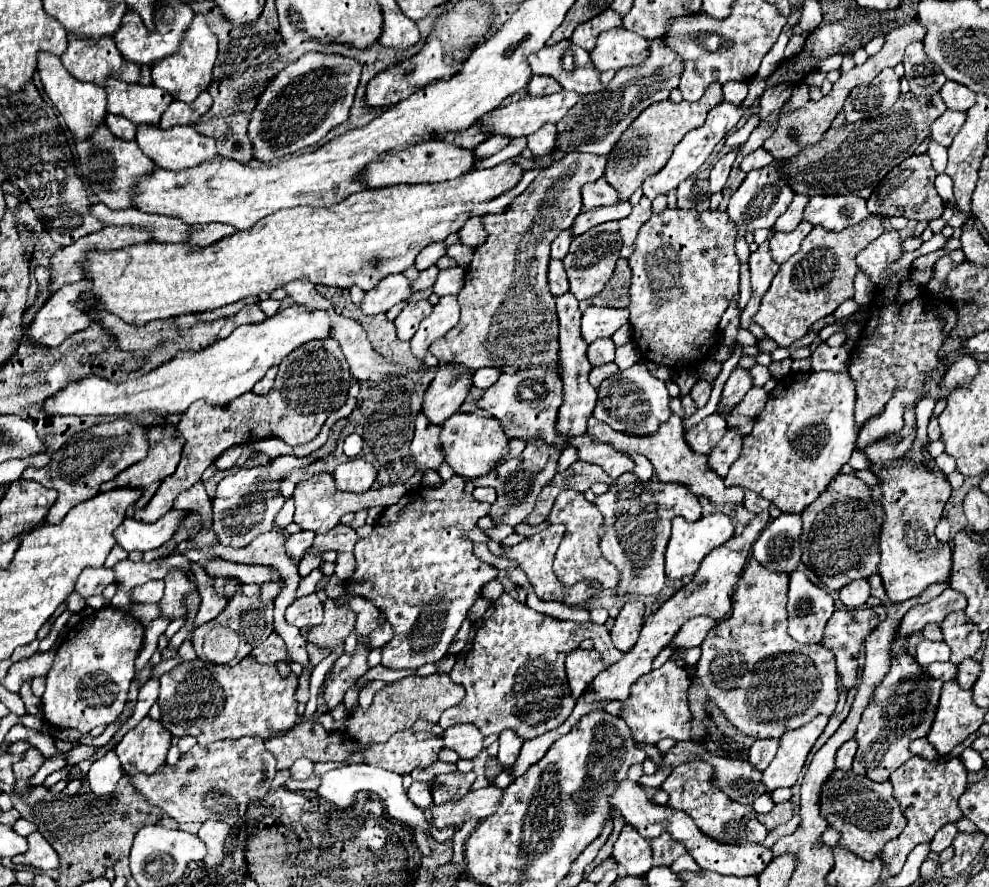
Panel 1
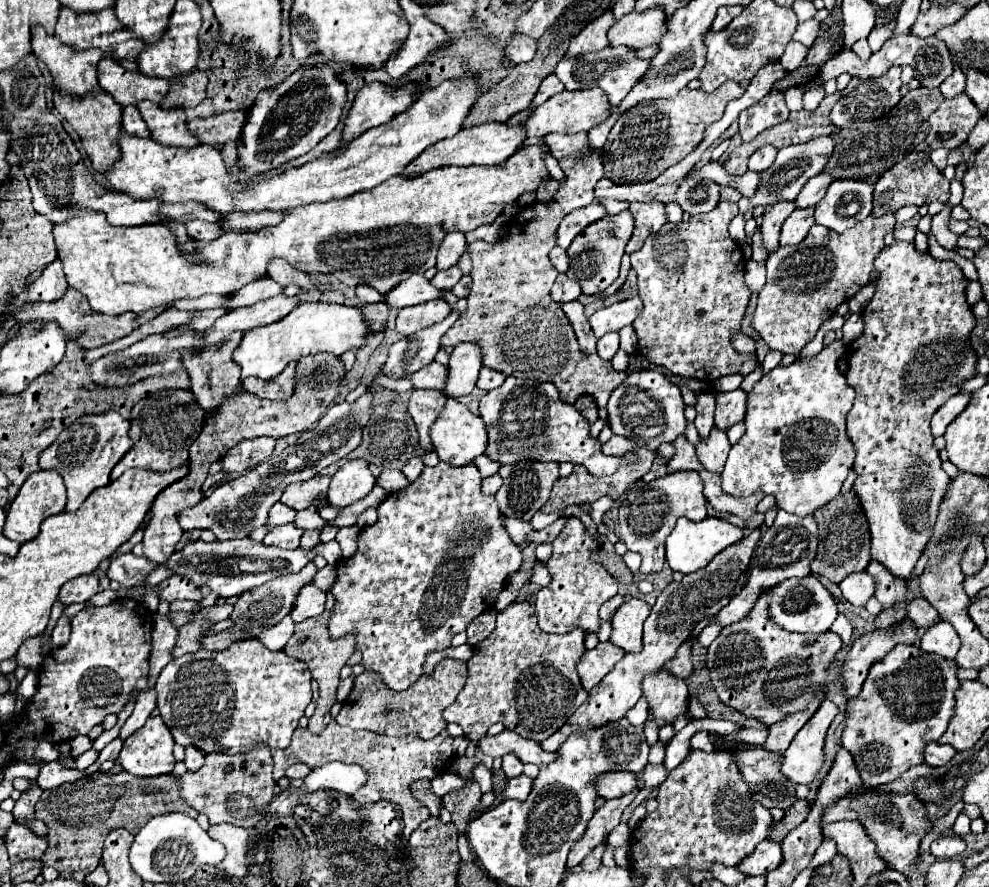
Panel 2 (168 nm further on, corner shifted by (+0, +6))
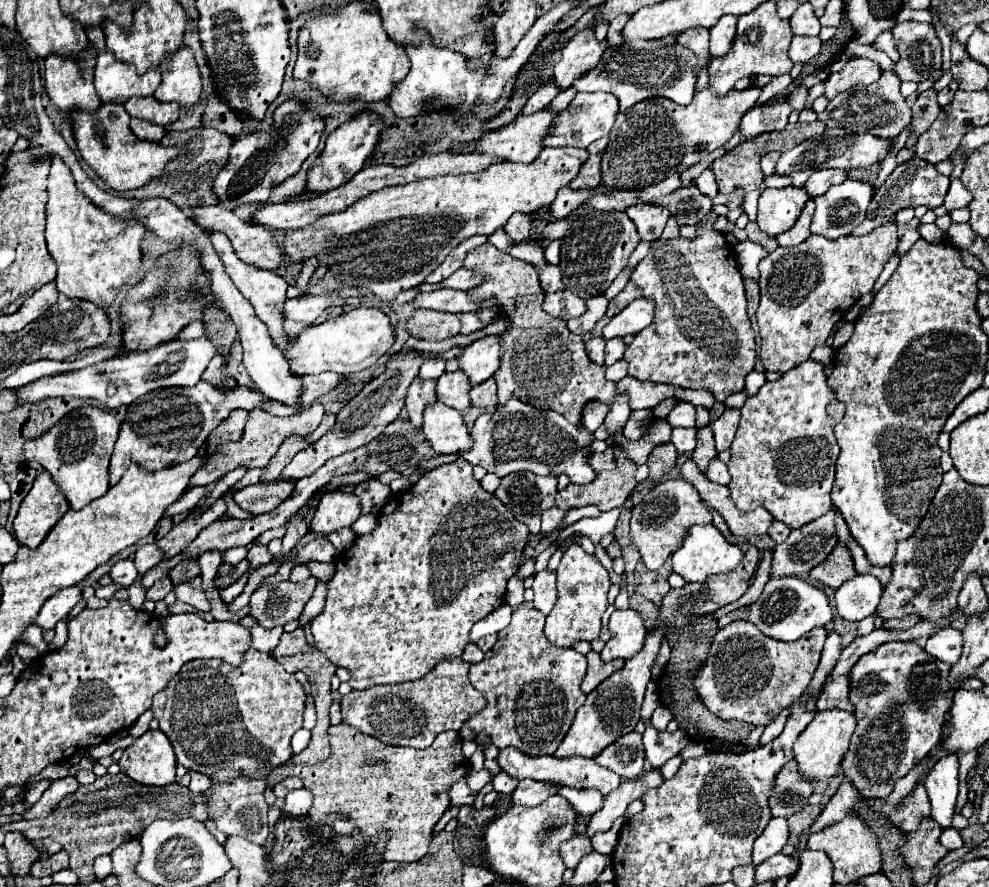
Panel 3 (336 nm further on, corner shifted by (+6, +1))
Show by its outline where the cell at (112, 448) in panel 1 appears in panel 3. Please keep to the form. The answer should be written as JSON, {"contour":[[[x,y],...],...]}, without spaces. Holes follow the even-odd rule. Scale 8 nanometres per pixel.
{"contour":[[[83,405],[67,413],[47,433],[23,443],[23,455],[27,461],[41,463],[53,475],[53,481],[61,487],[71,507],[81,509],[93,499],[105,495],[109,489],[109,461],[117,435],[119,421],[111,413],[91,405]]]}

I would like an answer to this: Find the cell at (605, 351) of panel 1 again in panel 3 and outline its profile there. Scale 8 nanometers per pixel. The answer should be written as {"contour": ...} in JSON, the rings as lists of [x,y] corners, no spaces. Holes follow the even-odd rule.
{"contour":[[[609,339],[607,341],[607,347],[605,347],[605,367],[617,363],[619,359],[623,359],[623,353],[625,353],[627,345],[623,339]]]}

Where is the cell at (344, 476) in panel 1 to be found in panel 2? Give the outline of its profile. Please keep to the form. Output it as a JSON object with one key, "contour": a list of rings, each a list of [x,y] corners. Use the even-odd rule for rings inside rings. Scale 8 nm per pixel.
{"contour":[[[349,460],[343,464],[329,484],[329,502],[331,506],[349,506],[355,500],[367,496],[375,486],[375,476],[371,474],[365,460]]]}

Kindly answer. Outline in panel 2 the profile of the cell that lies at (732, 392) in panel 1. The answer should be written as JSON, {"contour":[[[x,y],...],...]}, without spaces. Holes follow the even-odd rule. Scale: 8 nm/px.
{"contour":[[[737,388],[733,392],[717,392],[717,408],[715,408],[715,426],[727,430],[729,426],[741,422],[745,418],[747,408],[747,392]]]}

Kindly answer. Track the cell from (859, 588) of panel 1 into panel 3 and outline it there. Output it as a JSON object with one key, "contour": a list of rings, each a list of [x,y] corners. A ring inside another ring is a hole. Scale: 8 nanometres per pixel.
{"contour":[[[857,575],[835,593],[837,615],[845,621],[861,621],[875,613],[881,597],[881,583],[873,575]]]}

